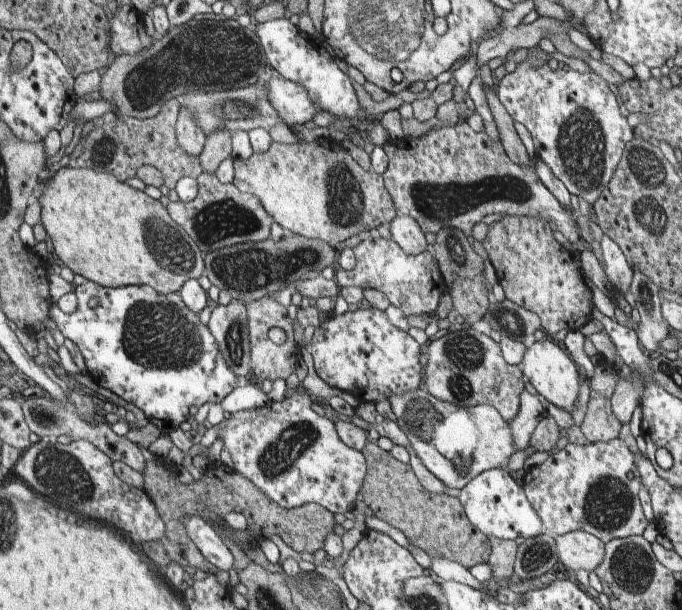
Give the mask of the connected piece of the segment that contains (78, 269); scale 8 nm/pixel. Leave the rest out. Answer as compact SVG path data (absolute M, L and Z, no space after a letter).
M61 167L57 169L54 176L50 177L44 182L45 186L42 195L38 202L41 206L41 224L44 226L52 246L54 247L54 256L62 260L62 262L74 272L74 274L81 274L89 281L98 283L103 287L119 287L126 285L148 285L154 287L163 295L171 292L179 292L182 285L190 279L198 279L205 270L205 262L203 261L202 252L198 252L194 246L193 240L186 234L184 228L180 226L170 216L169 211L164 207L159 200L150 197L144 191L140 191L128 185L125 181L117 178L114 173L110 171L97 171L82 167Z

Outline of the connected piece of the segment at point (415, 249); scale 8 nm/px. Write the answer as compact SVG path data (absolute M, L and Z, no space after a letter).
M396 216L390 223L391 238L409 255L417 255L430 247L424 237L423 228L410 217Z

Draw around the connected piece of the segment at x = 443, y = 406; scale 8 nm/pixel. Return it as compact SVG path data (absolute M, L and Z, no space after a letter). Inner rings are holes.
M426 388L391 397L392 412L414 451L432 474L450 488L465 488L481 472L504 469L517 451L510 421L490 403L454 405L431 395ZM418 422L418 430L414 426Z

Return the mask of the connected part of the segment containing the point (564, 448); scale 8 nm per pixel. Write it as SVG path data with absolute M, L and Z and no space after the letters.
M616 437L609 441L596 441L584 445L563 442L549 458L526 471L523 489L530 504L538 513L546 533L557 537L572 531L586 531L603 543L614 539L642 535L649 521L640 505L641 474L635 463L635 454Z

